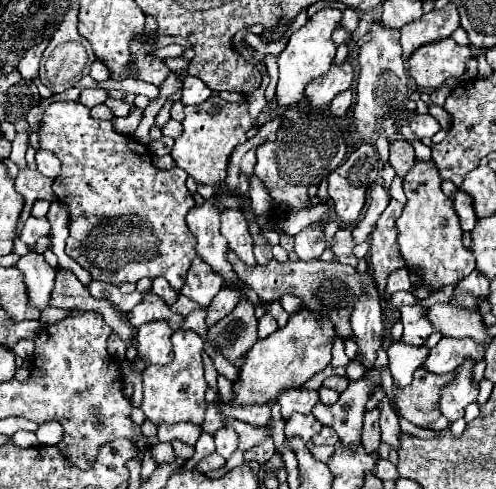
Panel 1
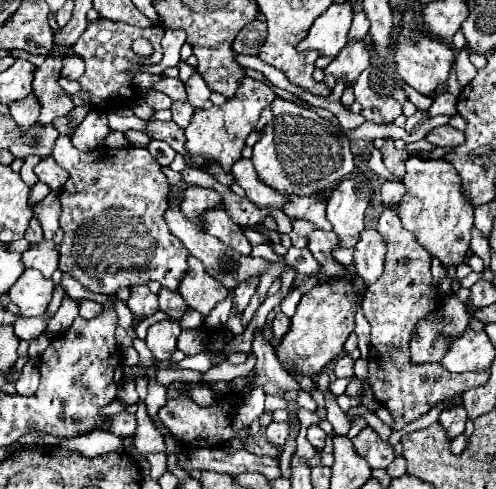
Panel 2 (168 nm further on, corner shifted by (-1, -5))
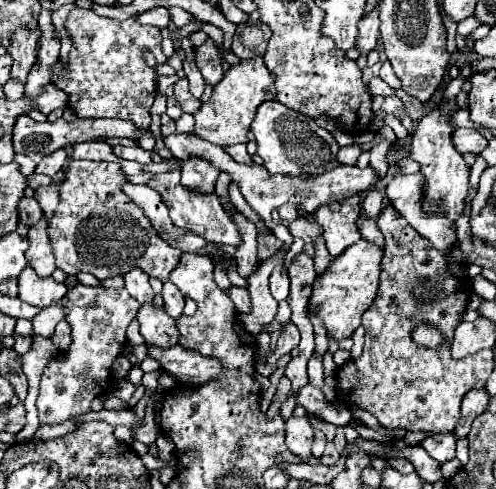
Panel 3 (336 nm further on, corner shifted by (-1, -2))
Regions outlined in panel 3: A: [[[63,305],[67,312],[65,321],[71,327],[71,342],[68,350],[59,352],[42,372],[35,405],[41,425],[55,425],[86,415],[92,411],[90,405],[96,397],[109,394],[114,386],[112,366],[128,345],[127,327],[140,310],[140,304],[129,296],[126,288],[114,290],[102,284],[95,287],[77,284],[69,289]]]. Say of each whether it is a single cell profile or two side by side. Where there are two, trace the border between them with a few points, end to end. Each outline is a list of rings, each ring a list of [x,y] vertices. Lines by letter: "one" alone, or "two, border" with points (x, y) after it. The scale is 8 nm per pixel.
A: one

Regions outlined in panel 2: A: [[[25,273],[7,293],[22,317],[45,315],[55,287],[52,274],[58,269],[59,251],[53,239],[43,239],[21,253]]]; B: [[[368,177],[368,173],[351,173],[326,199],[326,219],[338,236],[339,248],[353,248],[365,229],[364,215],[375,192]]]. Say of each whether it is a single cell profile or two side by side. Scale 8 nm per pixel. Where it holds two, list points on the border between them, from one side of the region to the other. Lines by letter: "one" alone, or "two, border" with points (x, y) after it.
A: two, border (25, 269), (33, 268), (50, 279)
B: one

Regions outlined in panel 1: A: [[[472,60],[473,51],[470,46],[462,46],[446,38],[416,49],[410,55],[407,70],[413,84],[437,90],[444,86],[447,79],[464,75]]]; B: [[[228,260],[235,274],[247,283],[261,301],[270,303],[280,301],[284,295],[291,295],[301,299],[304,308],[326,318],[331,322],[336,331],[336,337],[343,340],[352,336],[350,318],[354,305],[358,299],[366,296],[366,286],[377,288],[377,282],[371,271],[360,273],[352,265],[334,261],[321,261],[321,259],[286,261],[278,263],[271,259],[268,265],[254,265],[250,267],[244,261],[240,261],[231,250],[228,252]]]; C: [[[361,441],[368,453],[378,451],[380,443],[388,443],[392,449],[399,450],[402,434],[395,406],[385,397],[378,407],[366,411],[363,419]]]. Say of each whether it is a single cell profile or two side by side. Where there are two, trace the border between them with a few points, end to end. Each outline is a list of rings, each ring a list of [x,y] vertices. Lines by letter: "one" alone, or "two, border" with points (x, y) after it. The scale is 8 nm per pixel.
A: one
B: one
C: two, border (378, 407), (380, 412), (379, 431), (382, 441)

